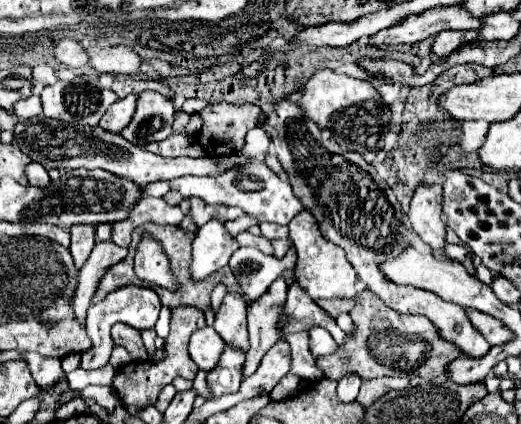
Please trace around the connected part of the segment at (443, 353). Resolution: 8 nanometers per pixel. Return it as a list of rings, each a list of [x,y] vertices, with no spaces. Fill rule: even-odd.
[[[362,291],[356,295],[356,307],[350,311],[354,321],[354,333],[346,335],[344,343],[332,355],[316,357],[316,365],[330,379],[340,379],[346,373],[358,373],[362,379],[374,377],[400,377],[424,371],[426,379],[444,375],[446,365],[460,357],[460,351],[440,339],[436,327],[426,317],[412,317],[392,311],[384,301],[380,301],[372,291]],[[346,359],[350,363],[346,365]]]

